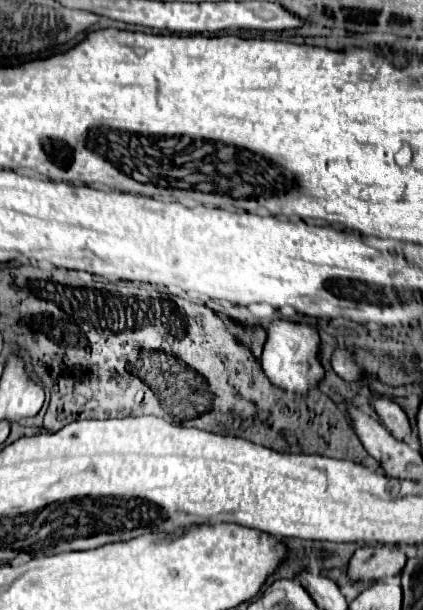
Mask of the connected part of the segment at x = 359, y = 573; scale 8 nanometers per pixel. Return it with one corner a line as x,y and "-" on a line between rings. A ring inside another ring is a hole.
375,544
357,548
349,560
349,576
353,580
381,580
385,576
397,576
405,566
403,546

